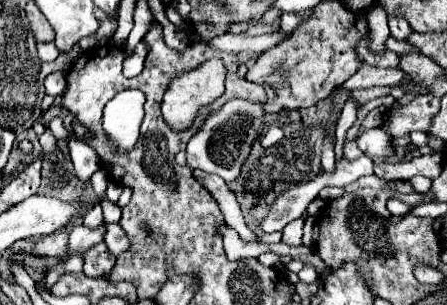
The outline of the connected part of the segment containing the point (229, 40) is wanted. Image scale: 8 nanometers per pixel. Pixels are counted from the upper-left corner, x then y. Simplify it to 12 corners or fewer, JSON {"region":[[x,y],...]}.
{"region":[[226,33],[206,45],[220,51],[260,57],[288,33],[250,37]]}

